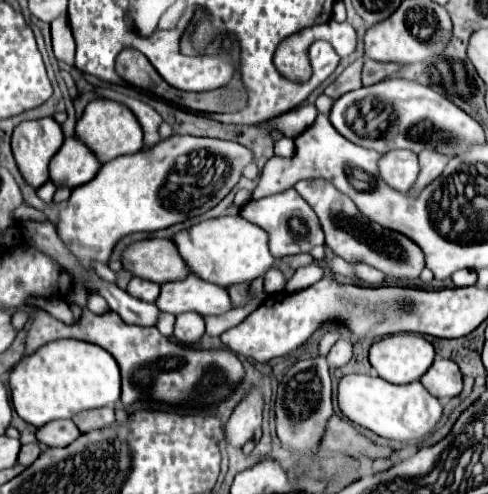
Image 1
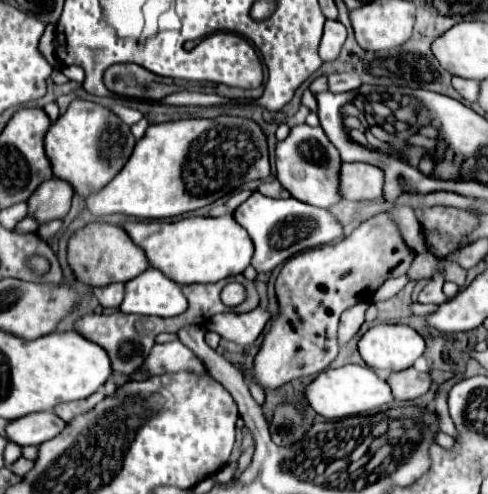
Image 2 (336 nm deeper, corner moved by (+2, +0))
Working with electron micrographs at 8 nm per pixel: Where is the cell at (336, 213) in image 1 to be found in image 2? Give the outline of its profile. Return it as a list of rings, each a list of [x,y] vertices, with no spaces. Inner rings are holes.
[[[264,181],[264,183],[258,187],[258,191],[260,191],[262,195],[266,195],[266,197],[282,197],[282,199],[290,197],[288,189],[284,189],[278,181]]]

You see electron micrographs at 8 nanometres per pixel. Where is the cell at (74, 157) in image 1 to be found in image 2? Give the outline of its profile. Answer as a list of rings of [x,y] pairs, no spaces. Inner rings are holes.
[[[52,177],[34,195],[28,199],[28,215],[36,217],[40,223],[52,221],[52,219],[64,219],[70,211],[74,189],[68,181]]]

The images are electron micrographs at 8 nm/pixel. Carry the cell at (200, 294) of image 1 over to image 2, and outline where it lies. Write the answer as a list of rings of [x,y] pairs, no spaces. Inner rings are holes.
[[[150,267],[126,283],[126,295],[120,305],[122,313],[174,317],[188,309],[182,285],[168,279],[162,271]]]

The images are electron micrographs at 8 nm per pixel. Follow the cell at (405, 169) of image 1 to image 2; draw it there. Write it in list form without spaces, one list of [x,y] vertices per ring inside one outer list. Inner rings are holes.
[[[342,163],[340,193],[348,201],[372,201],[384,195],[384,171],[370,163]]]

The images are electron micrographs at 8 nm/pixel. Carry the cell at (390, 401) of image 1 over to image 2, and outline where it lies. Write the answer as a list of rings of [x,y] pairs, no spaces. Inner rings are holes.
[[[344,365],[340,369],[322,371],[306,387],[306,399],[314,407],[314,411],[326,419],[366,415],[366,413],[380,411],[386,405],[394,403],[394,395],[390,391],[390,385],[386,383],[386,379],[378,377],[370,367],[360,367],[360,365]]]

